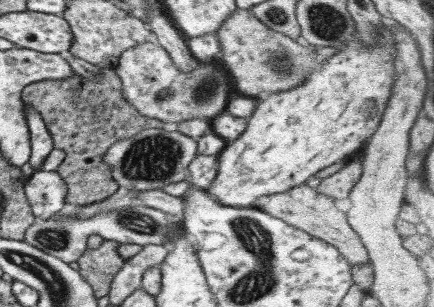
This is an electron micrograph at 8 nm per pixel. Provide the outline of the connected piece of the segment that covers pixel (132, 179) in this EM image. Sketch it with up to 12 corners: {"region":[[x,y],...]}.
{"region":[[147,128],[103,156],[130,191],[188,179],[195,139]]}

